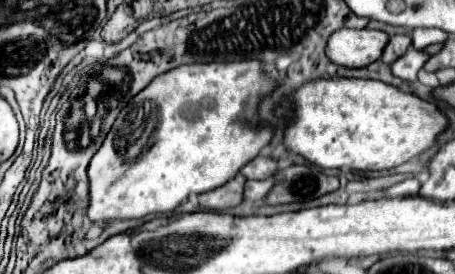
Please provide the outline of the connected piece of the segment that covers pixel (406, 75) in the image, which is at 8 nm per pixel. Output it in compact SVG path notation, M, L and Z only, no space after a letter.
M412 46L408 48L408 52L404 56L400 56L398 60L394 60L390 64L390 72L406 82L414 82L416 80L416 72L420 70L420 66L424 66L424 62L428 60L428 54L414 50Z

